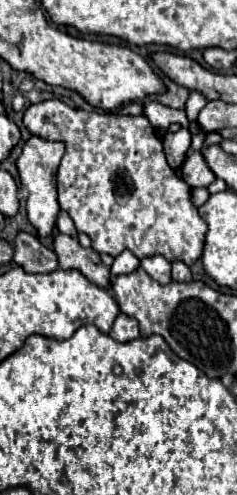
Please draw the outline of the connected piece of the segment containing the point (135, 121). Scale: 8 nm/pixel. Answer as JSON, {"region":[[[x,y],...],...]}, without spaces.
{"region":[[[50,99],[28,107],[24,113],[24,125],[32,135],[66,143],[66,153],[56,175],[58,201],[60,207],[72,217],[76,231],[90,235],[94,251],[116,257],[124,249],[130,249],[138,259],[160,253],[168,261],[180,259],[186,265],[192,265],[202,255],[208,227],[190,199],[192,187],[186,185],[186,181],[182,181],[166,163],[162,141],[144,115],[116,115],[72,109],[60,99]]]}

